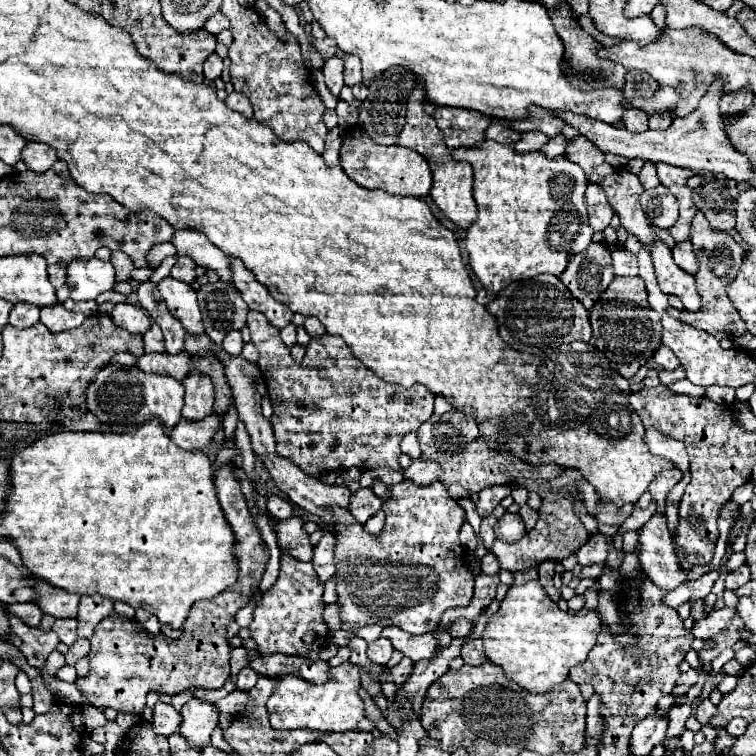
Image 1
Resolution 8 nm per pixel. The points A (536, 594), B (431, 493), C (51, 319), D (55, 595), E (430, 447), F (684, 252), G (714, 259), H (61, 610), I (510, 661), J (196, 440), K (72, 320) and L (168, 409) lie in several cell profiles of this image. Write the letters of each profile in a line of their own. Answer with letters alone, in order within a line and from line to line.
A I
B
C K
D H
E
F
G
J
L

